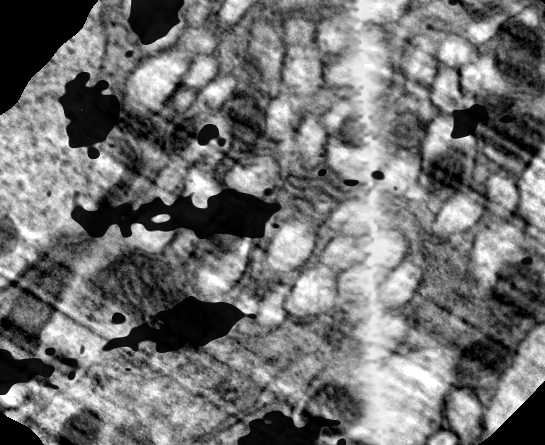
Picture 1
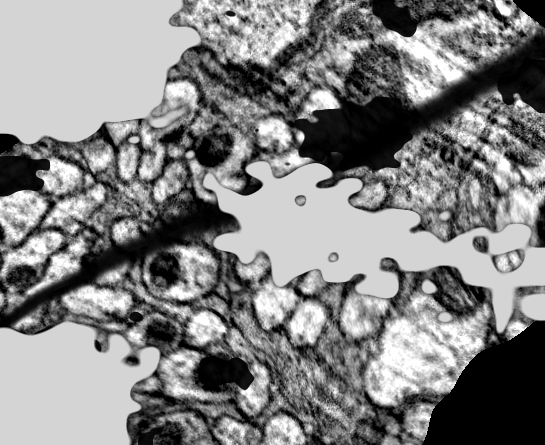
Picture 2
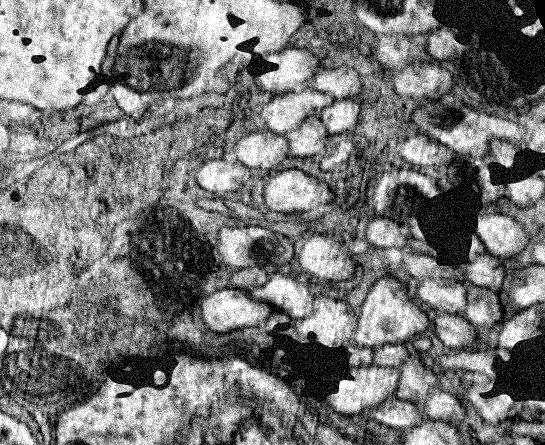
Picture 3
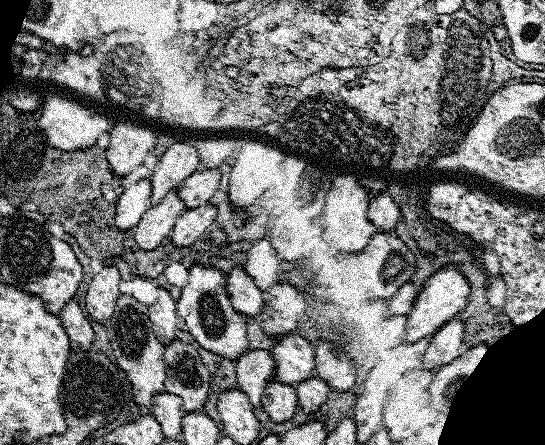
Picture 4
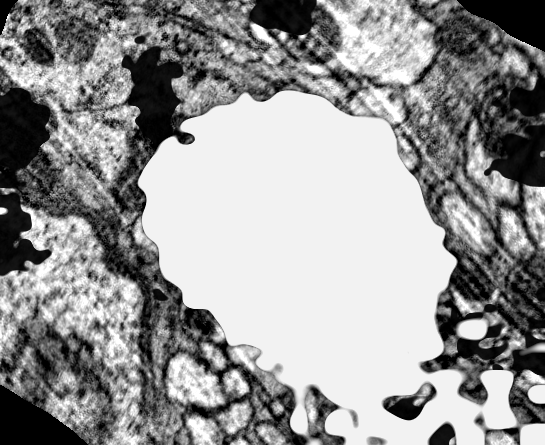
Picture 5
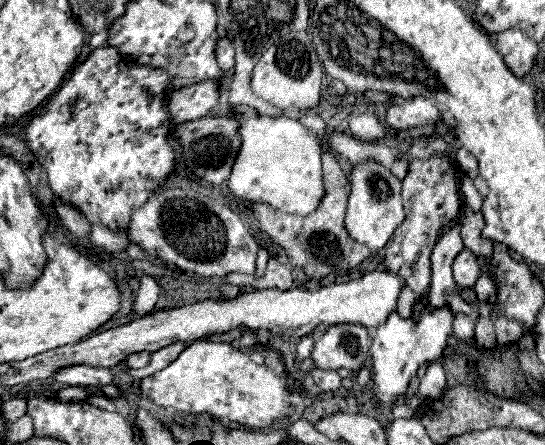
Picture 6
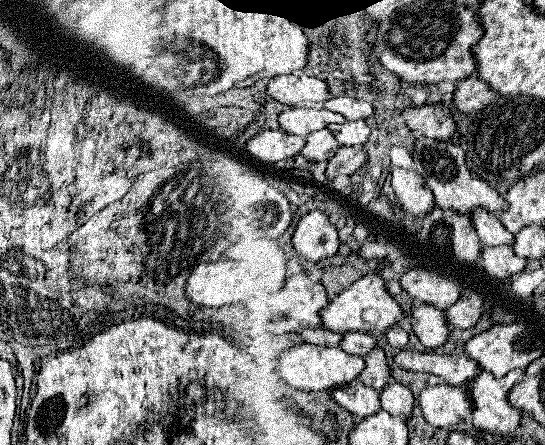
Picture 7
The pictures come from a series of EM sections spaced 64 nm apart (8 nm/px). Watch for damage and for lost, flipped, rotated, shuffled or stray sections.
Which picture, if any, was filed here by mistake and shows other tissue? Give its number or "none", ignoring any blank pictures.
6

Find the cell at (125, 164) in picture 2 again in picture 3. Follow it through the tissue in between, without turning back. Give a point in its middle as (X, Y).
(417, 383)

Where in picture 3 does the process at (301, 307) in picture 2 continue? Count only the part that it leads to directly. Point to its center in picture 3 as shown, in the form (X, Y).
(343, 82)

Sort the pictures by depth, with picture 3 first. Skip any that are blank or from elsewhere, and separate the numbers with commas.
3, 7, 5, 4, 1, 2

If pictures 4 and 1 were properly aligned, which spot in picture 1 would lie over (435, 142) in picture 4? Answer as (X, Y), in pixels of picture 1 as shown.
(74, 261)

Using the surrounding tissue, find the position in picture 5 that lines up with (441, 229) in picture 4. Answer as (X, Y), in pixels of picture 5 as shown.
(144, 316)

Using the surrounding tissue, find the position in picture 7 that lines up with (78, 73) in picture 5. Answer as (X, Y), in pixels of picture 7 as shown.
(42, 206)

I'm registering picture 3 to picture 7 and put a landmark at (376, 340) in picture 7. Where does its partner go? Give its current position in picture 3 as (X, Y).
(401, 349)

